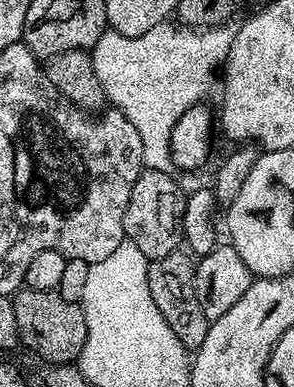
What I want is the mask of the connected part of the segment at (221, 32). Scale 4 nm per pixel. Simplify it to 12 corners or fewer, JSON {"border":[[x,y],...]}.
{"border":[[232,24],[109,28],[90,51],[144,165],[173,169],[171,133],[230,56]]}

